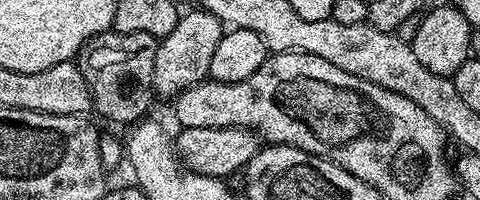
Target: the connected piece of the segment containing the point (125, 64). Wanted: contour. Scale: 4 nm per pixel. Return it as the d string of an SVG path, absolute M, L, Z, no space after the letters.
M115 30L101 32L85 42L78 53L78 63L92 95L92 107L97 113L100 111L106 119L113 120L116 124L128 124L127 126L135 125L141 118L149 115L148 107L154 101L152 83L157 43L157 37L150 34L126 34Z

